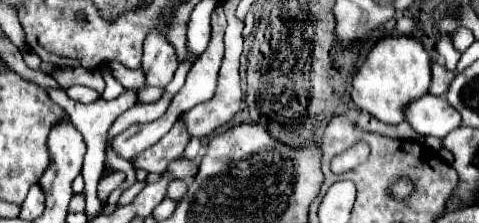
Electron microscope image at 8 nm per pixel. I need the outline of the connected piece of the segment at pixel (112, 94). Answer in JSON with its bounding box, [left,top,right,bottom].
[101,66,125,100]

